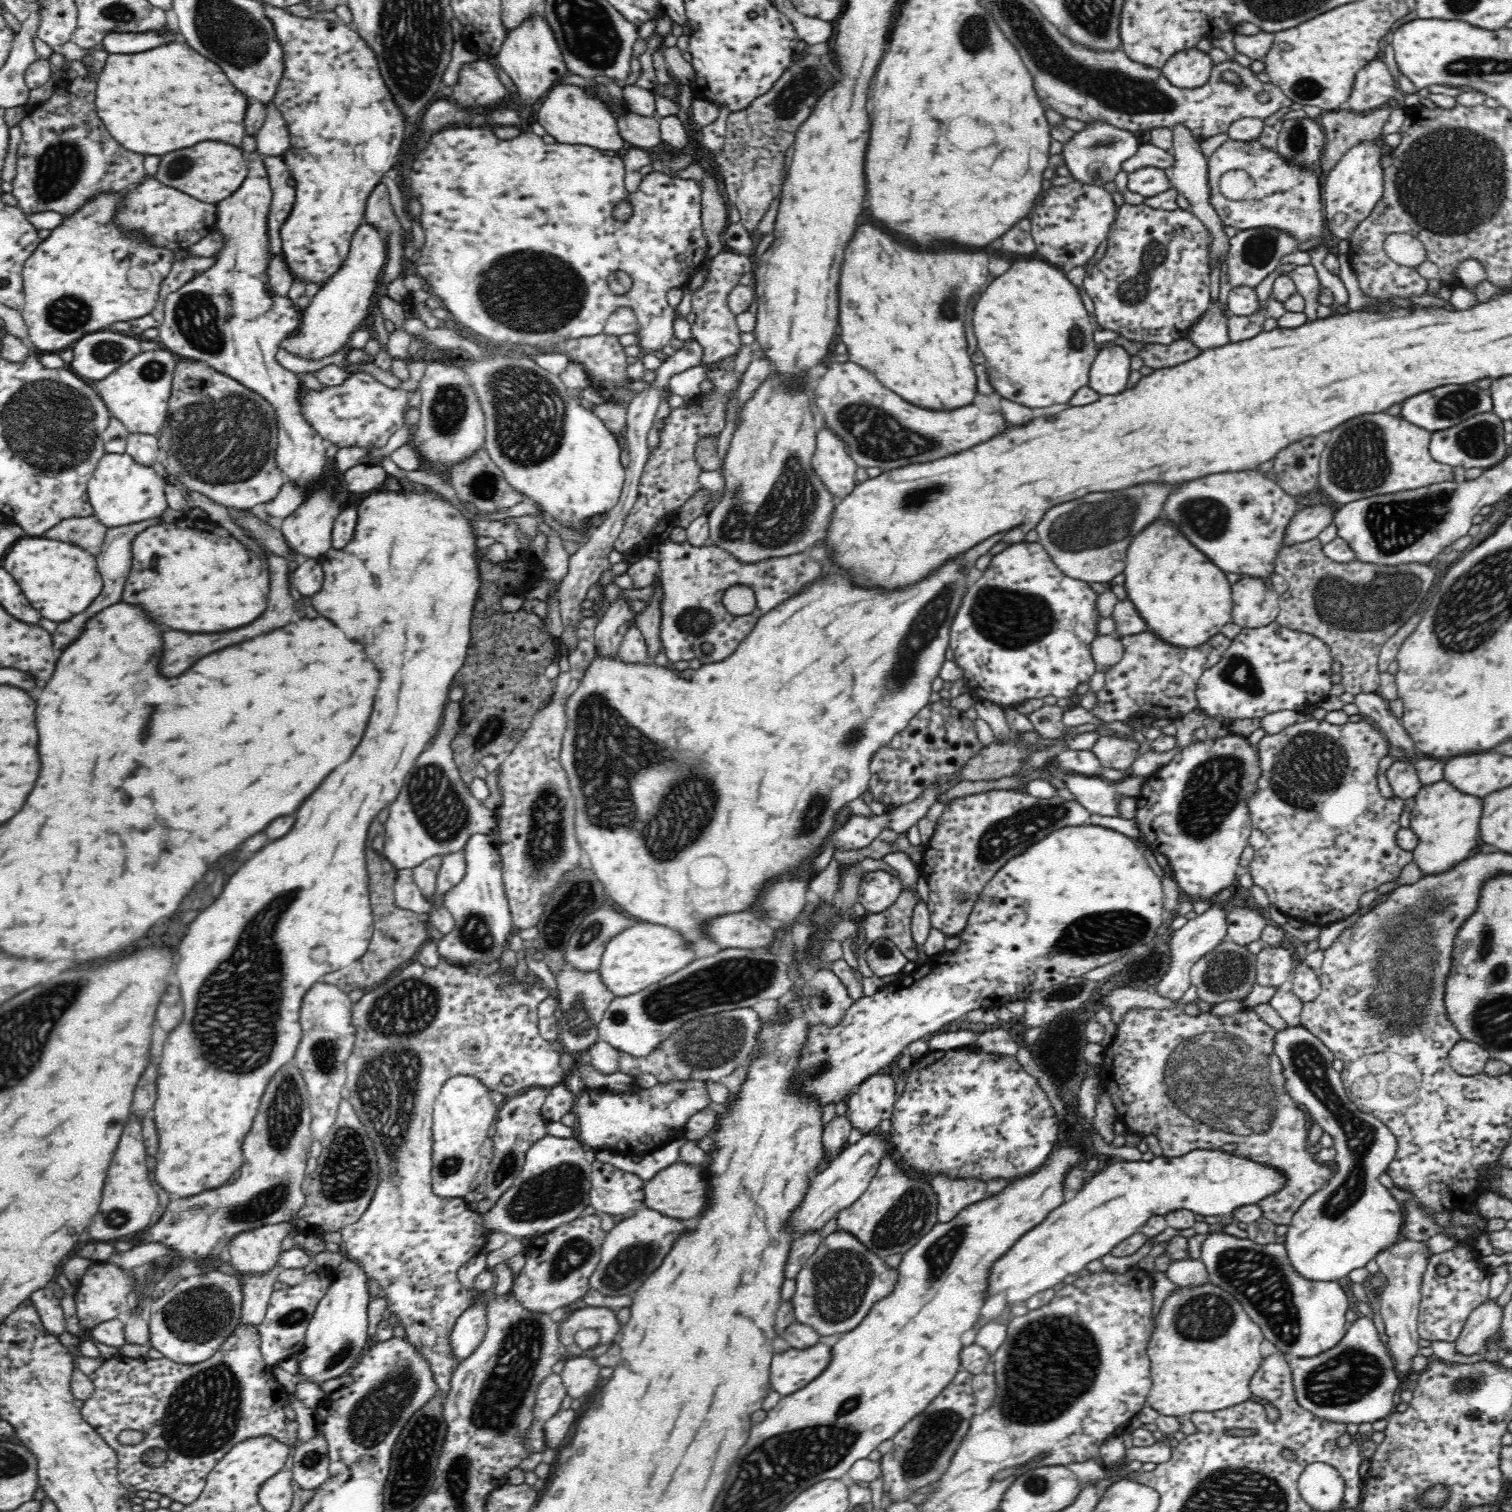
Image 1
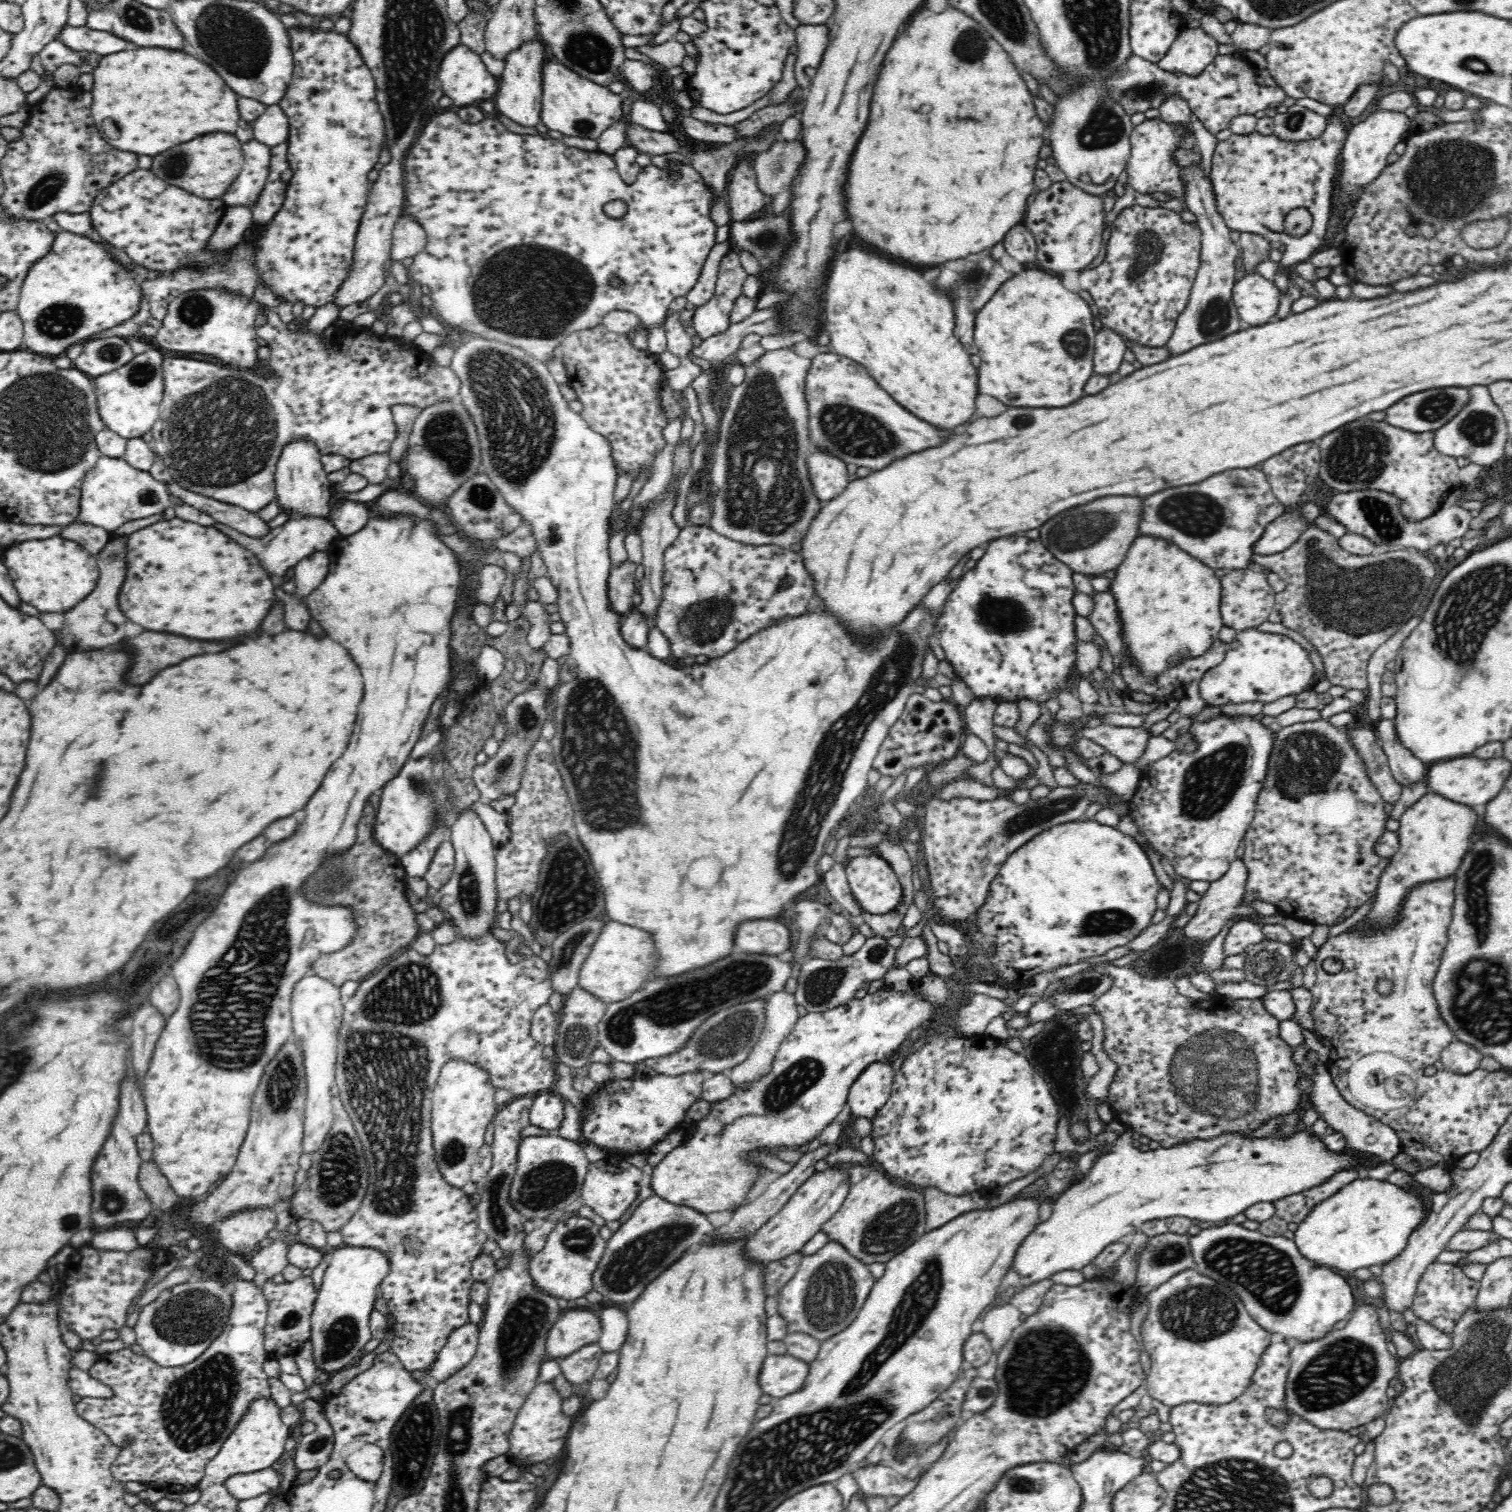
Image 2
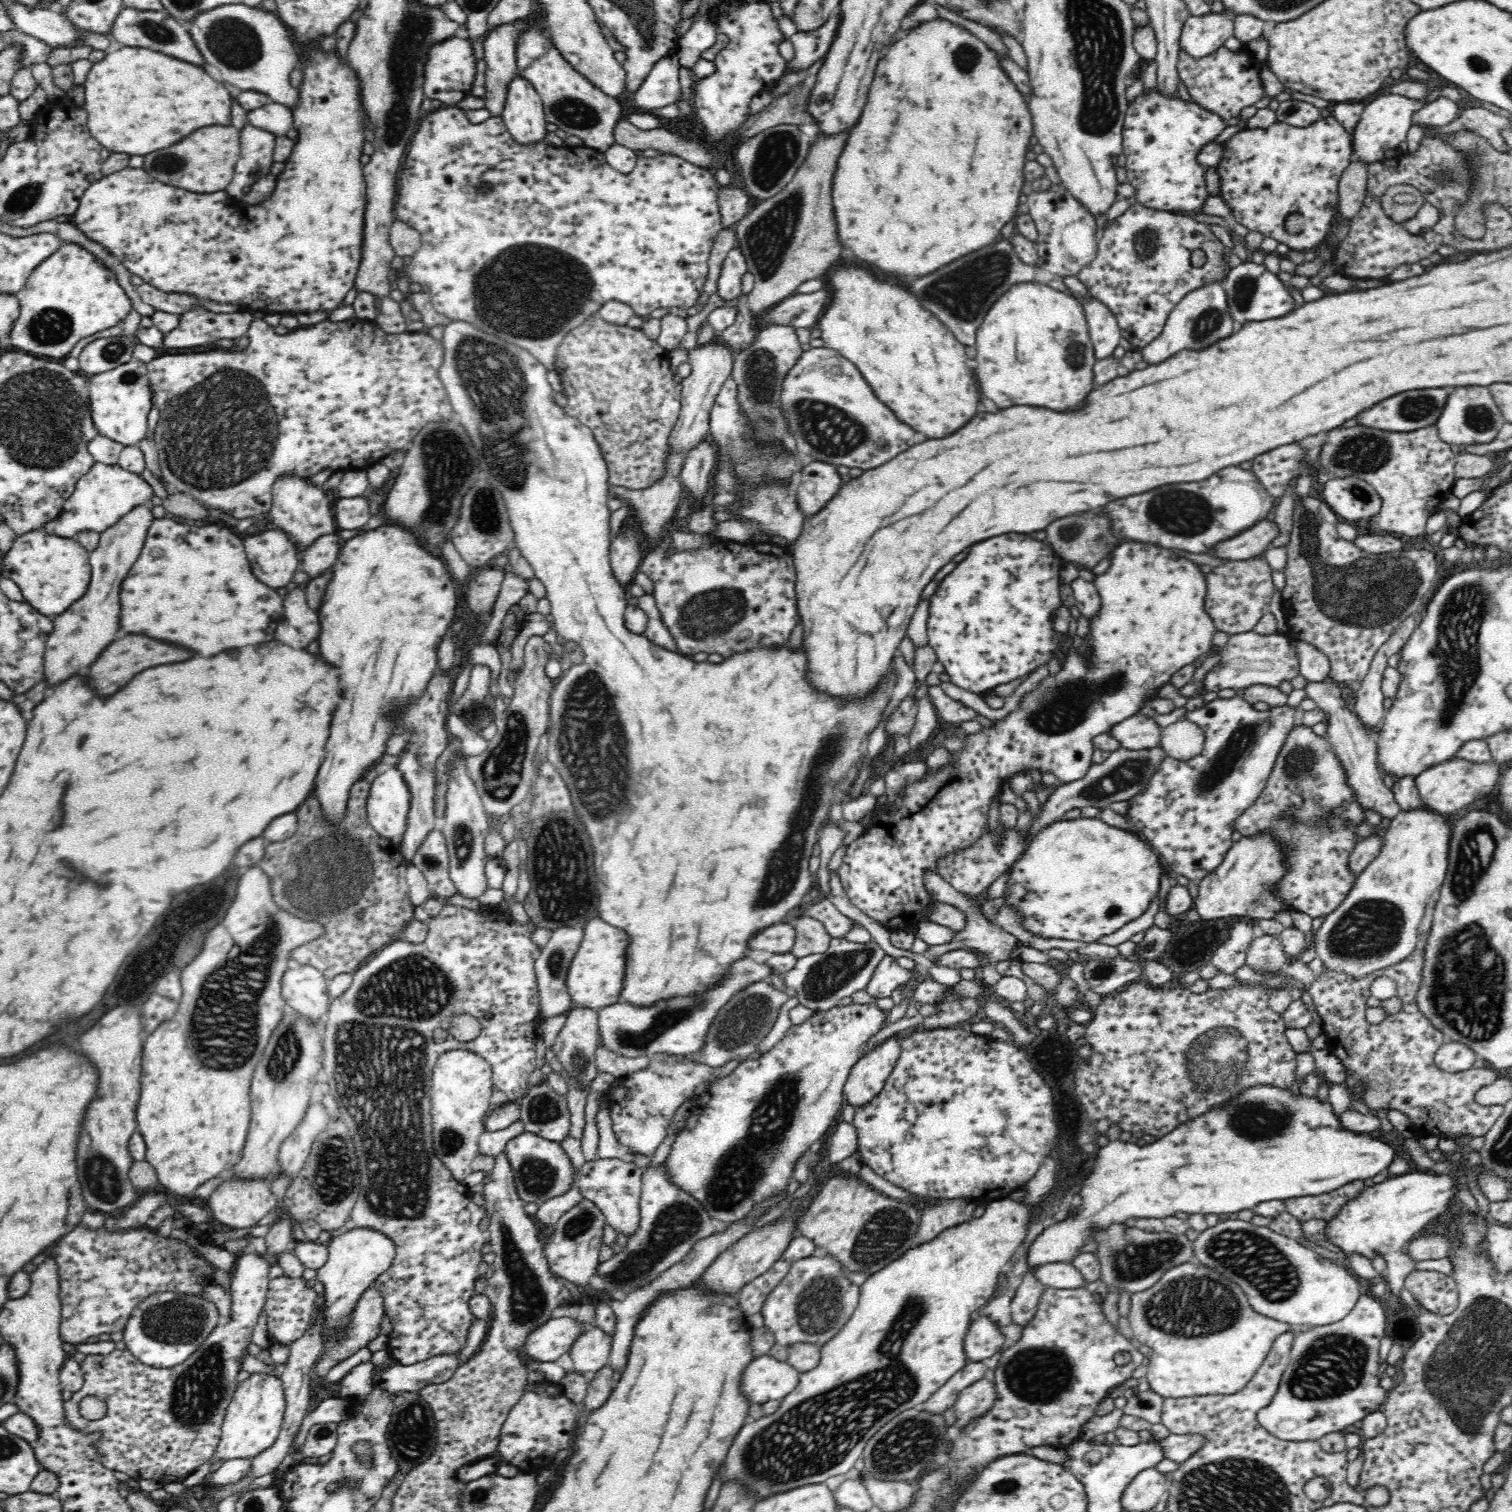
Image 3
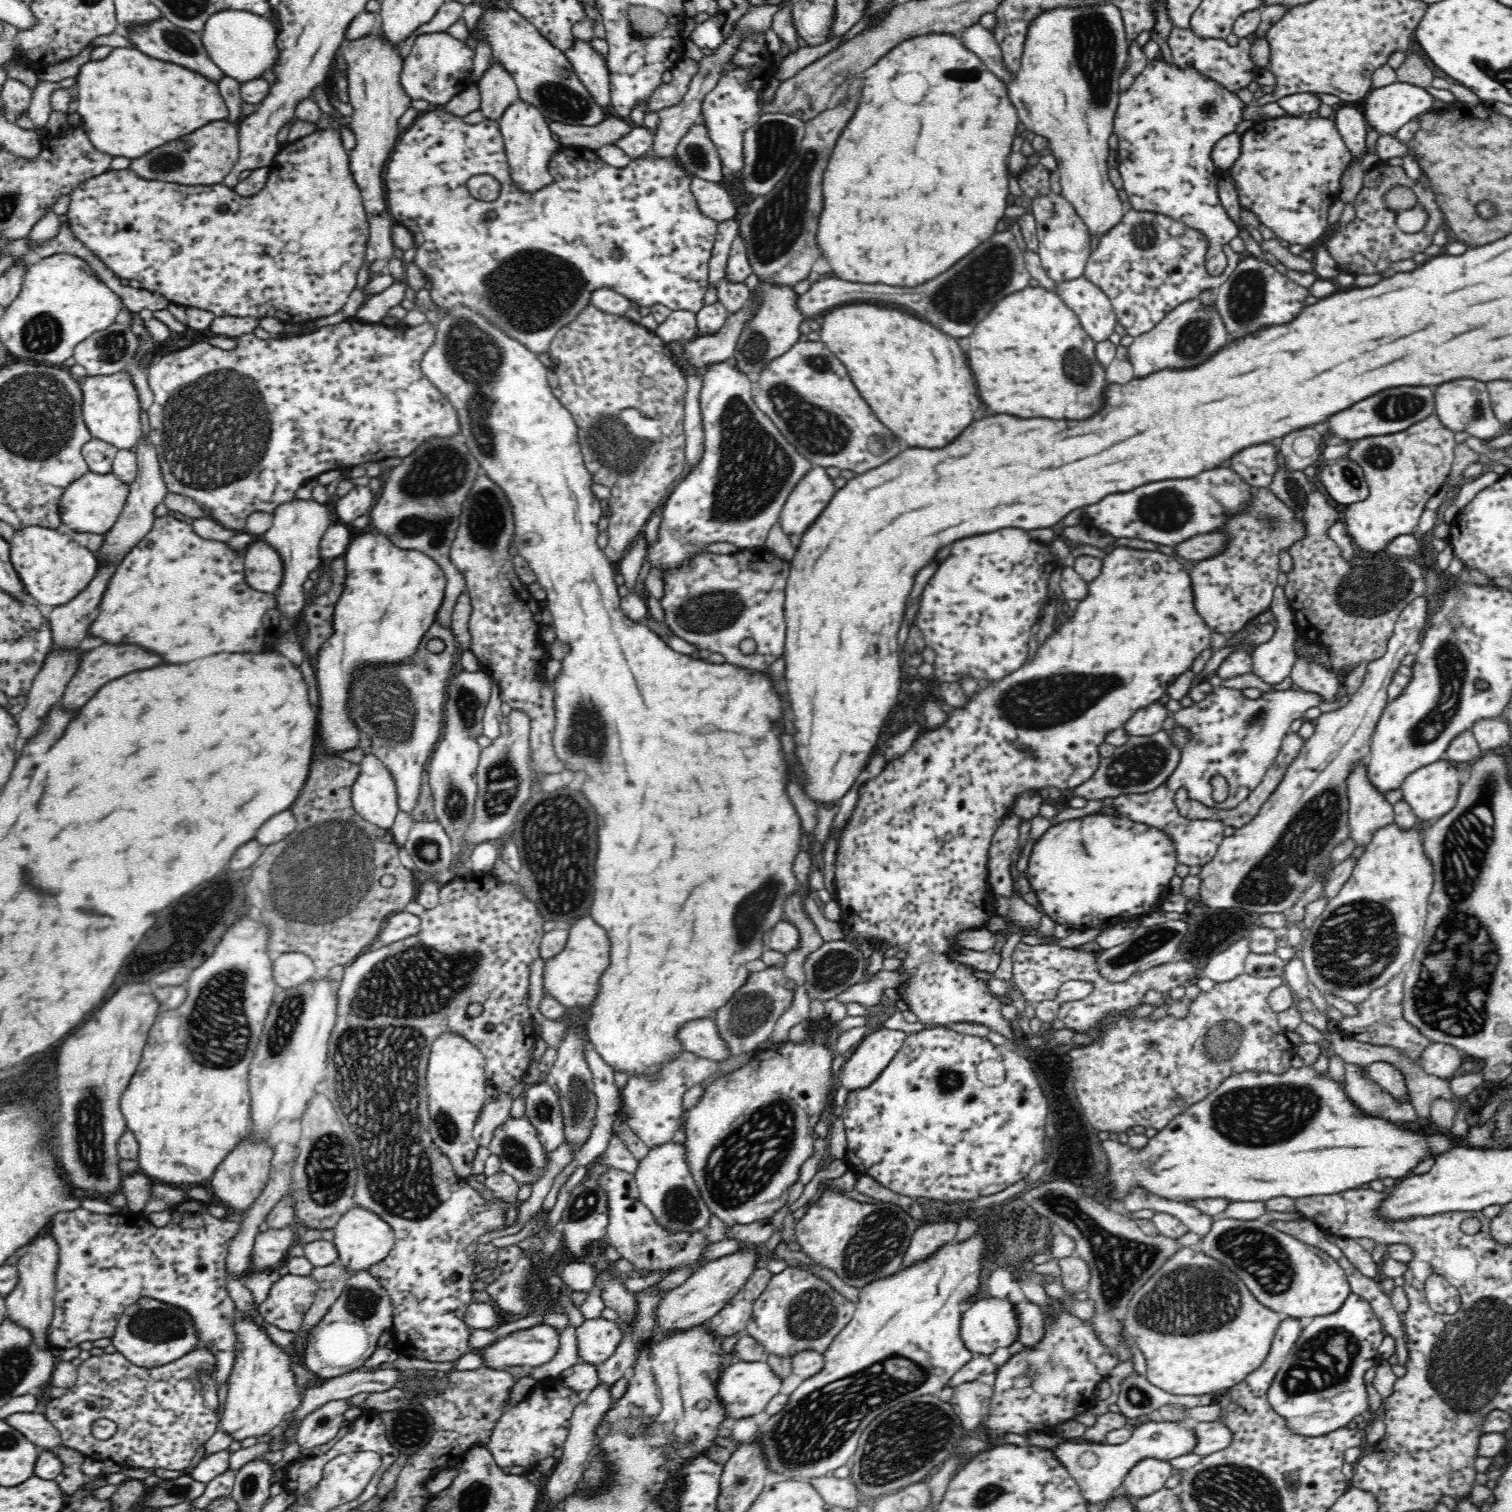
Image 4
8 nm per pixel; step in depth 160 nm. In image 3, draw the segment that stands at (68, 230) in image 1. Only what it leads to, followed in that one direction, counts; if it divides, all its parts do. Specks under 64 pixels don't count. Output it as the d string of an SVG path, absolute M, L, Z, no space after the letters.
M63 242L52 256L42 262L28 277L27 283L16 294L20 316L10 333L10 344L19 351L50 360L66 359L78 340L118 324L133 308L130 297L120 286L116 274L81 244Z

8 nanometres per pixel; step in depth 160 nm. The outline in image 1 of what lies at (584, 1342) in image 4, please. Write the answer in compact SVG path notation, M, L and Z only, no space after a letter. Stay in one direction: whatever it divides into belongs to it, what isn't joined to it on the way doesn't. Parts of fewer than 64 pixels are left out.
M591 1353L571 1356L565 1361L561 1377L571 1400L584 1398L589 1393L592 1395L599 1389L599 1368Z

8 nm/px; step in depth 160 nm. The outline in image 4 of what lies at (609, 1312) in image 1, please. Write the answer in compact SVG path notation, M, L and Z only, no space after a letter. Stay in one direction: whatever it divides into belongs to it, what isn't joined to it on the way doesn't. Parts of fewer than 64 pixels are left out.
M542 1323L512 1332L479 1350L486 1367L502 1370L505 1366L540 1367L558 1352L560 1332Z

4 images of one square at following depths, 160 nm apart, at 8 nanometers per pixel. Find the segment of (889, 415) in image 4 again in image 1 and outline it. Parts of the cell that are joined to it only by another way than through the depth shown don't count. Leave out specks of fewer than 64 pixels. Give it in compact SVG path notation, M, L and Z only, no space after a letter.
M866 222L864 226L858 226L858 232L854 234L854 238L850 240L848 248L846 248L846 258L842 264L841 275L839 278L839 327L840 338L848 347L849 360L859 364L862 368L870 370L874 376L878 376L878 380L894 390L898 396L902 396L908 402L914 402L916 406L922 408L930 408L930 410L954 410L966 404L972 404L974 394L976 394L976 372L974 372L974 364L970 360L968 354L968 338L966 336L966 308L970 304L970 298L980 292L980 288L984 288L988 284L988 254L982 250L962 250L962 248L936 248L936 250L918 250L912 248L910 244L898 242L898 238L890 236L888 232L884 232L882 228L874 226L872 222Z

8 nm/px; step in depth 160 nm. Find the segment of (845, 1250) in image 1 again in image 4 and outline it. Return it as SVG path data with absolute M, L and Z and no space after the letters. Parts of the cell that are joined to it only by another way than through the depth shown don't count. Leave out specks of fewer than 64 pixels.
M786 1267L775 1274L764 1292L753 1304L753 1313L745 1330L765 1348L765 1353L778 1356L794 1356L802 1350L826 1352L834 1337L852 1320L855 1303L844 1298L821 1276L802 1268Z

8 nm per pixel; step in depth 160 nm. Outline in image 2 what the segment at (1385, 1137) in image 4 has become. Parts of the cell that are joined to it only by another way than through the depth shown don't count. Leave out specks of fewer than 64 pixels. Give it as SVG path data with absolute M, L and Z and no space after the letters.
M1298 1125L1299 1129L1296 1134L1292 1134L1290 1140L1276 1140L1276 1138L1260 1138L1260 1140L1250 1140L1246 1138L1244 1134L1228 1134L1228 1136L1220 1136L1216 1140L1193 1140L1188 1143L1180 1143L1179 1145L1174 1145L1174 1148L1158 1148L1158 1150L1150 1150L1150 1152L1141 1152L1133 1146L1133 1131L1126 1129L1119 1137L1114 1140L1113 1145L1109 1151L1104 1152L1100 1155L1092 1166L1092 1170L1088 1173L1086 1178L1083 1178L1080 1182L1072 1184L1068 1189L1066 1189L1062 1194L1058 1196L1058 1199L1054 1203L1054 1208L1052 1213L1046 1221L1039 1223L1033 1230L1033 1232L1024 1240L1022 1244L1017 1248L1014 1254L1014 1260L1010 1264L1010 1269L1012 1269L1016 1276L1019 1276L1020 1284L1017 1286L1022 1289L1024 1287L1033 1285L1034 1283L1040 1282L1041 1280L1050 1279L1053 1274L1057 1272L1062 1272L1063 1270L1079 1270L1088 1266L1093 1260L1101 1254L1101 1252L1109 1244L1115 1243L1121 1240L1123 1237L1130 1235L1135 1232L1135 1229L1140 1229L1142 1224L1153 1220L1169 1219L1174 1216L1183 1216L1188 1219L1196 1218L1196 1220L1205 1220L1206 1222L1216 1222L1218 1224L1223 1224L1226 1220L1231 1219L1237 1214L1243 1213L1249 1206L1254 1206L1258 1202L1274 1202L1274 1200L1280 1200L1284 1197L1290 1197L1291 1195L1296 1195L1306 1190L1306 1188L1312 1188L1324 1180L1328 1180L1330 1176L1336 1174L1336 1172L1349 1170L1349 1168L1354 1168L1354 1166L1364 1165L1368 1163L1369 1160L1365 1158L1359 1158L1358 1156L1353 1156L1353 1154L1347 1154L1342 1151L1329 1152L1326 1149L1326 1145L1322 1143L1322 1139L1314 1138L1310 1134L1310 1130L1304 1129L1304 1127Z

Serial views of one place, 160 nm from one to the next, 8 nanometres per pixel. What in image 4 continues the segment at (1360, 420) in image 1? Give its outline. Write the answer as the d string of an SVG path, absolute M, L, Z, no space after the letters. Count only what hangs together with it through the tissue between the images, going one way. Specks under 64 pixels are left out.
M1432 413L1426 420L1402 432L1346 440L1349 450L1343 457L1358 463L1369 486L1369 495L1353 509L1345 509L1342 519L1348 536L1362 552L1375 553L1400 535L1414 535L1426 503L1448 480L1458 438Z

